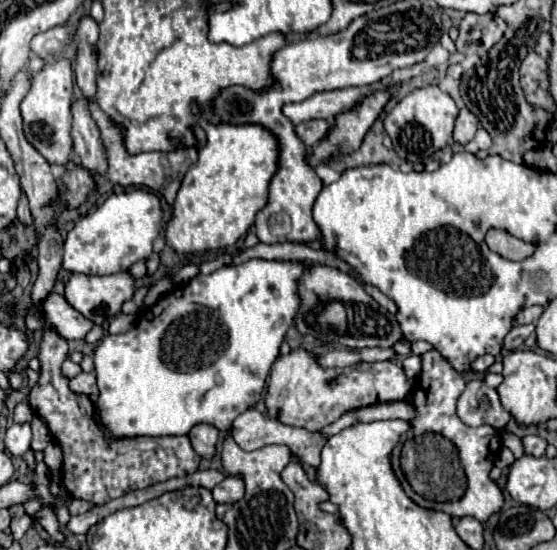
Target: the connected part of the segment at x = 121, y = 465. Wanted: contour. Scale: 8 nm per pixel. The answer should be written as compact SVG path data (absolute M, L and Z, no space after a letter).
M52 329L44 331L40 345L40 379L30 391L30 407L48 423L52 437L64 453L62 483L76 499L86 499L92 505L104 505L134 489L146 489L172 477L184 477L198 469L200 457L194 453L190 439L182 437L134 437L106 439L92 401L88 395L72 393L68 379L62 375L62 363L68 357L68 343Z

